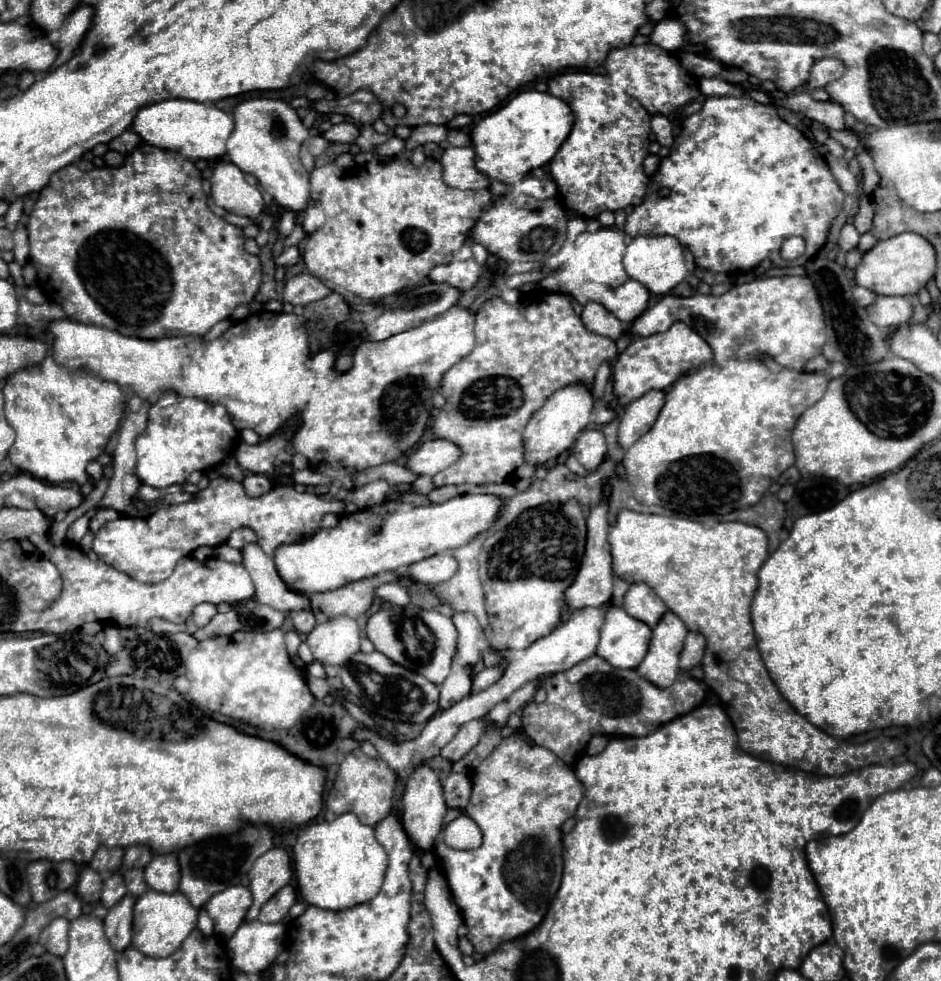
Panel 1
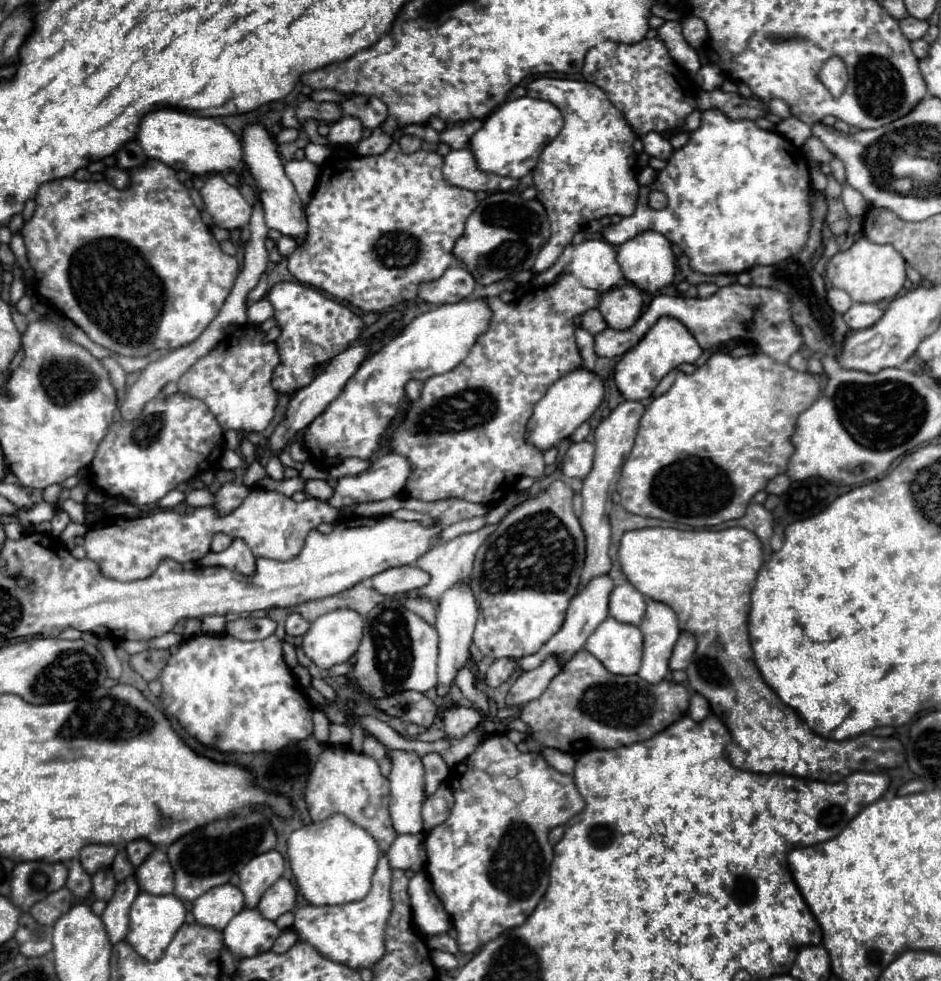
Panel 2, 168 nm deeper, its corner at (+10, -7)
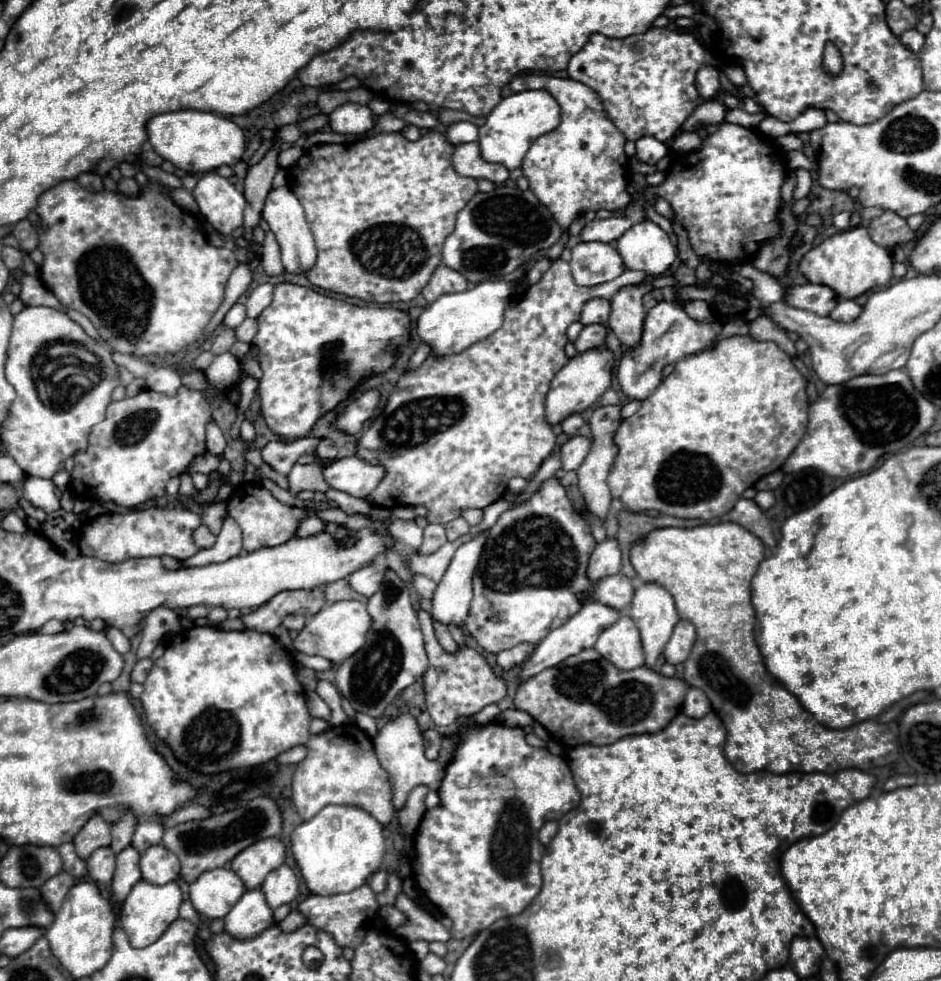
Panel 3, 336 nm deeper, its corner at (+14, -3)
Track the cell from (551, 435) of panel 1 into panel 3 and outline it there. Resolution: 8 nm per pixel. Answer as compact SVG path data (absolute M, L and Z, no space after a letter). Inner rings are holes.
M608 347L588 349L586 353L574 355L554 377L550 385L550 393L546 397L546 419L550 425L560 423L564 417L572 413L586 411L608 387L612 381L612 363L614 355Z

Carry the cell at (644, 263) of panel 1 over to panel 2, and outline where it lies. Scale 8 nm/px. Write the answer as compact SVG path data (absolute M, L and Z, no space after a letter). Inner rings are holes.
M644 231L644 233L636 235L634 239L626 241L624 245L620 245L618 247L618 265L628 283L632 283L640 291L648 291L648 293L668 287L676 275L676 258L672 253L672 245L664 235L654 233L654 231Z

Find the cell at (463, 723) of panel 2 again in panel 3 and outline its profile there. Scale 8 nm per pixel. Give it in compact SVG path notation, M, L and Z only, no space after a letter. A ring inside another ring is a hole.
M418 611L418 617L428 655L428 669L422 677L422 685L428 713L436 725L454 725L460 719L472 717L486 705L498 703L500 699L506 697L506 681L492 671L488 661L476 649L460 647L456 653L446 653L434 637L432 617L426 611Z

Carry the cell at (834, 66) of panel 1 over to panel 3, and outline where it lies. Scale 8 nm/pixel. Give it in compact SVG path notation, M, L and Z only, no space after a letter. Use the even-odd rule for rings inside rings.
M828 43L826 45L826 51L824 51L824 69L830 73L830 75L836 75L842 71L842 57L840 57L840 51Z

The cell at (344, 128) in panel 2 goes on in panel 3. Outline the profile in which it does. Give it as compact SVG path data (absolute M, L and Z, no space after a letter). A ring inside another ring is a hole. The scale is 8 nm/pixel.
M344 103L330 113L330 127L336 133L362 135L374 127L374 115L366 105Z

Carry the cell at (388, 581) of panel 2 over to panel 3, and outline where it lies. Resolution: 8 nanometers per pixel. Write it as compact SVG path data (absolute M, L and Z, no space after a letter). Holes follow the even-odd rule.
M376 557L370 565L350 573L348 583L356 593L362 593L364 597L372 597L384 581L384 571L386 571L386 557Z

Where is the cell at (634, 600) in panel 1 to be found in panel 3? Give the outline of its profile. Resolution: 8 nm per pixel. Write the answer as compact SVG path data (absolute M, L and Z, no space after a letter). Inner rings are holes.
M622 573L602 577L602 581L598 581L596 589L594 589L596 601L600 601L608 607L614 607L618 611L624 611L630 605L632 595L634 595L634 587L632 587L630 579Z

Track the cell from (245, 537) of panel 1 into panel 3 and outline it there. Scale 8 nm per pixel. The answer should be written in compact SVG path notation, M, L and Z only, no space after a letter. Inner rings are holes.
M200 525L196 531L194 531L194 543L204 549L204 547L212 547L216 541L216 537L210 533L210 529L206 529L206 525Z

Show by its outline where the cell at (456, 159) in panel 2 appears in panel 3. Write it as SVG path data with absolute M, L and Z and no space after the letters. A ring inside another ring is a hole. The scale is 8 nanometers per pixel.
M464 143L456 145L454 157L452 157L454 169L464 177L474 179L488 179L492 183L504 183L508 179L508 169L498 163L488 163L480 155L478 143Z

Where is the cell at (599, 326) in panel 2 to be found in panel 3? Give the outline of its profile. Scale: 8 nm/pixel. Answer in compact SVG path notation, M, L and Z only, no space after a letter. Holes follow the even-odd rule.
M590 299L584 309L582 309L582 317L580 323L582 325L590 325L590 323L606 323L610 315L610 301L608 299Z

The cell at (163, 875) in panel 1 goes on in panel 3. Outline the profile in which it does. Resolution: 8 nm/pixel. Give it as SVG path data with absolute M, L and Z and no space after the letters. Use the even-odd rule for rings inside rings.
M164 845L148 847L140 857L142 879L152 885L164 885L178 879L178 857L170 853Z

